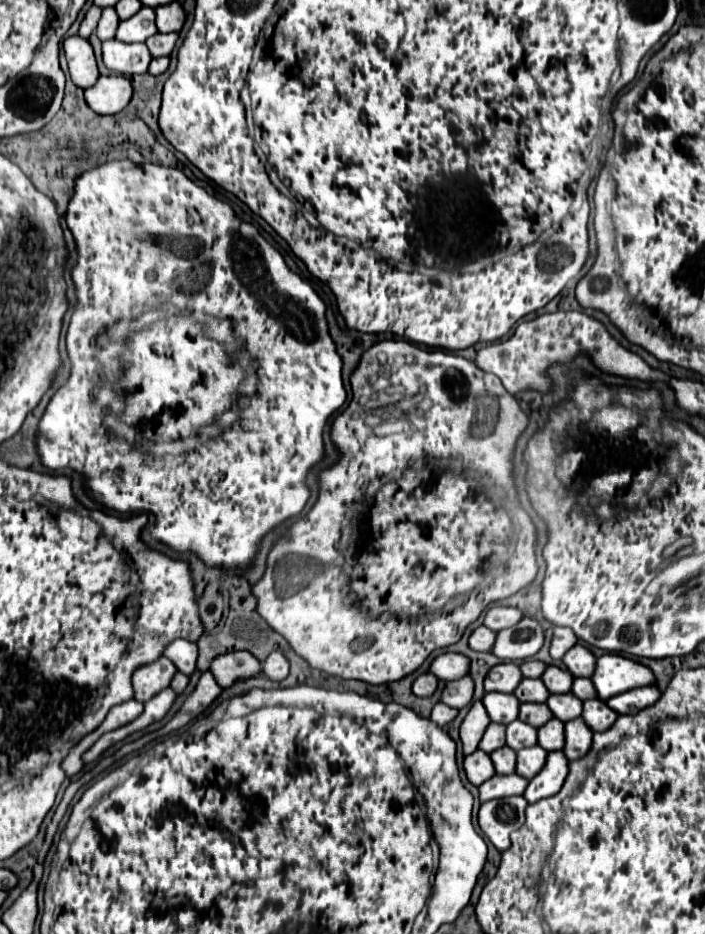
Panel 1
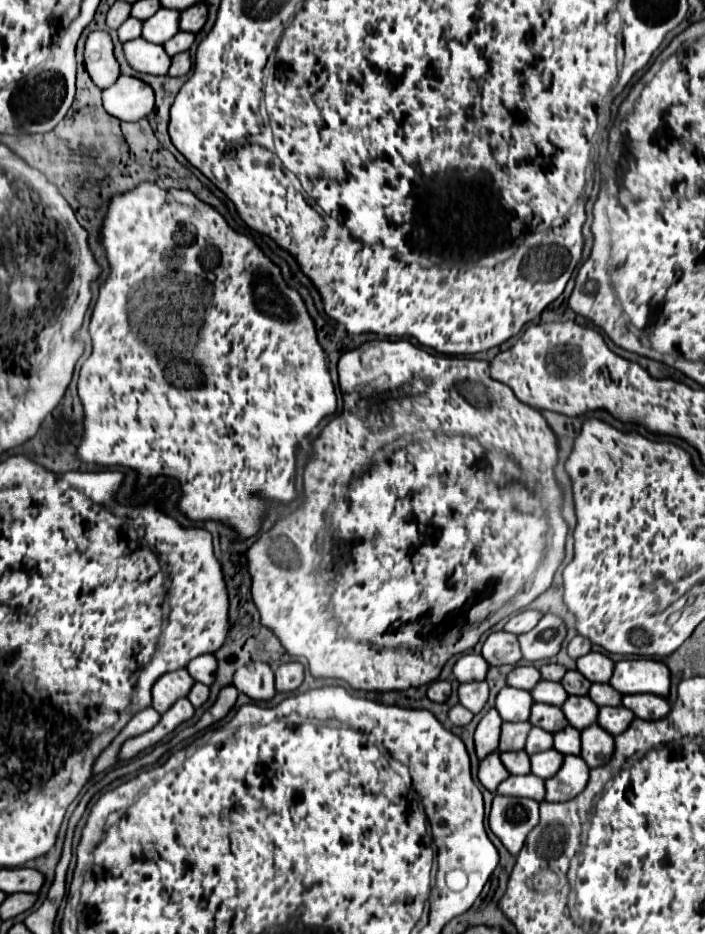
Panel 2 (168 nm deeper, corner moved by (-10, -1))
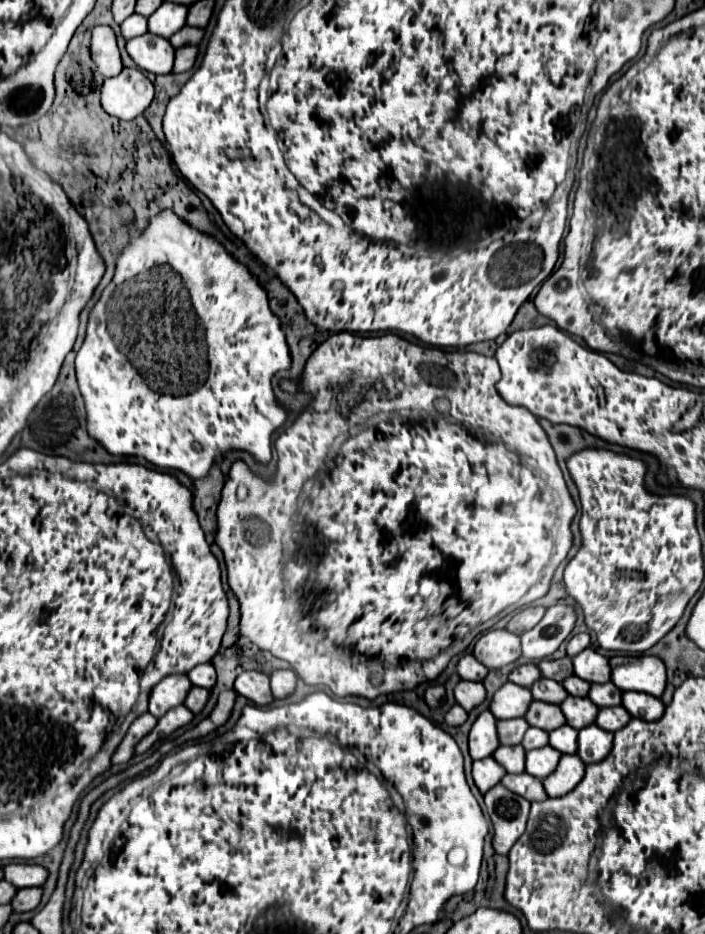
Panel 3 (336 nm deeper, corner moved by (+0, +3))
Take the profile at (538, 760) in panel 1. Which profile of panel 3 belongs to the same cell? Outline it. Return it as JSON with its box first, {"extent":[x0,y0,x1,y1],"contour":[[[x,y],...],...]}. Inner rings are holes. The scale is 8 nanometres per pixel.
{"extent":[526,746,562,780],"contour":[[[550,746],[530,750],[530,752],[526,752],[526,772],[540,778],[540,780],[544,780],[548,774],[554,772],[560,756],[562,754],[554,748],[550,748]]]}

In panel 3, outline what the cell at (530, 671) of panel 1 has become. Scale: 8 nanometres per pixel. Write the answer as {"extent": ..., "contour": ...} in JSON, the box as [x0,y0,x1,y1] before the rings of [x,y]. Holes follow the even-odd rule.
{"extent":[538,656,572,682],"contour":[[[566,656],[562,660],[542,660],[538,662],[538,668],[544,678],[552,678],[556,682],[562,682],[564,678],[572,676],[572,660]]]}

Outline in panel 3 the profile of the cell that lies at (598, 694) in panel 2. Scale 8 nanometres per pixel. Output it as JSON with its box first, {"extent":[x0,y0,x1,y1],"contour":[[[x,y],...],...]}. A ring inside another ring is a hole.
{"extent":[588,682,622,708],"contour":[[[604,682],[604,684],[592,684],[588,698],[604,708],[604,706],[620,706],[622,704],[622,690],[618,690],[612,682]]]}

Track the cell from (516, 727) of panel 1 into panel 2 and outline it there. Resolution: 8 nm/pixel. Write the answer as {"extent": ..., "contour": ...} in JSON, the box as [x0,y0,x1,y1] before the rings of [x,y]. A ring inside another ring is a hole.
{"extent":[526,728,554,754],"contour":[[[532,728],[532,732],[528,734],[528,742],[526,742],[526,752],[528,754],[536,754],[536,752],[542,752],[542,750],[550,750],[554,744],[552,740],[552,734],[546,732],[546,730],[540,730],[540,728]]]}

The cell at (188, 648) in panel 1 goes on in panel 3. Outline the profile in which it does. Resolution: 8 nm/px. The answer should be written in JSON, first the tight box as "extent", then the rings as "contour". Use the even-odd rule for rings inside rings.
{"extent":[188,664,216,688],"contour":[[[198,664],[188,672],[188,678],[192,680],[194,686],[202,688],[212,688],[216,682],[216,670],[212,664]]]}

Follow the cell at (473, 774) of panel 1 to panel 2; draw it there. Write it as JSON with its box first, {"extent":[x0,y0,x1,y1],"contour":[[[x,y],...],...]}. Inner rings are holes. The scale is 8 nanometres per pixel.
{"extent":[478,752,510,792],"contour":[[[498,752],[486,756],[482,762],[480,762],[480,768],[478,768],[478,778],[482,782],[482,786],[490,792],[496,792],[498,784],[504,782],[506,778],[510,776],[510,772],[504,768],[504,764],[500,762],[500,756]]]}

